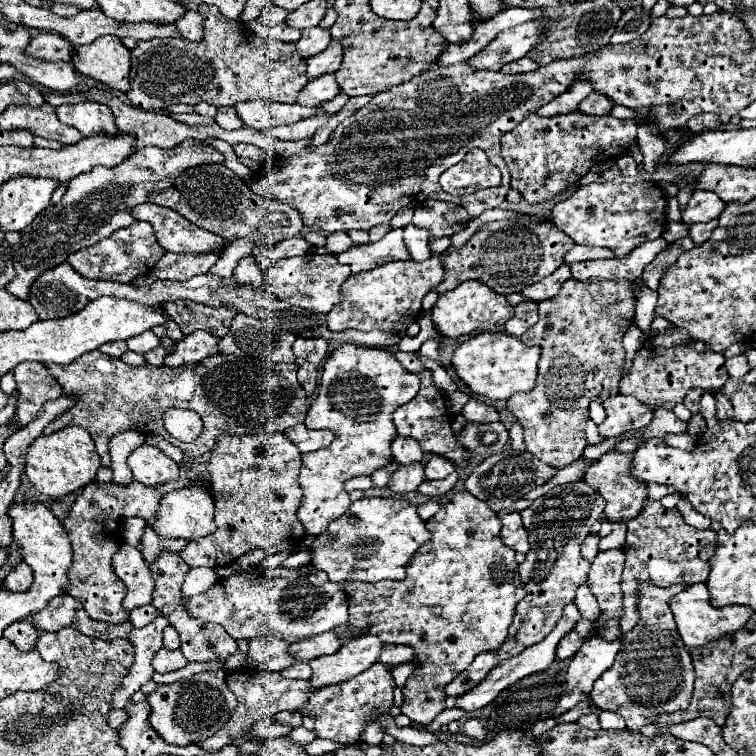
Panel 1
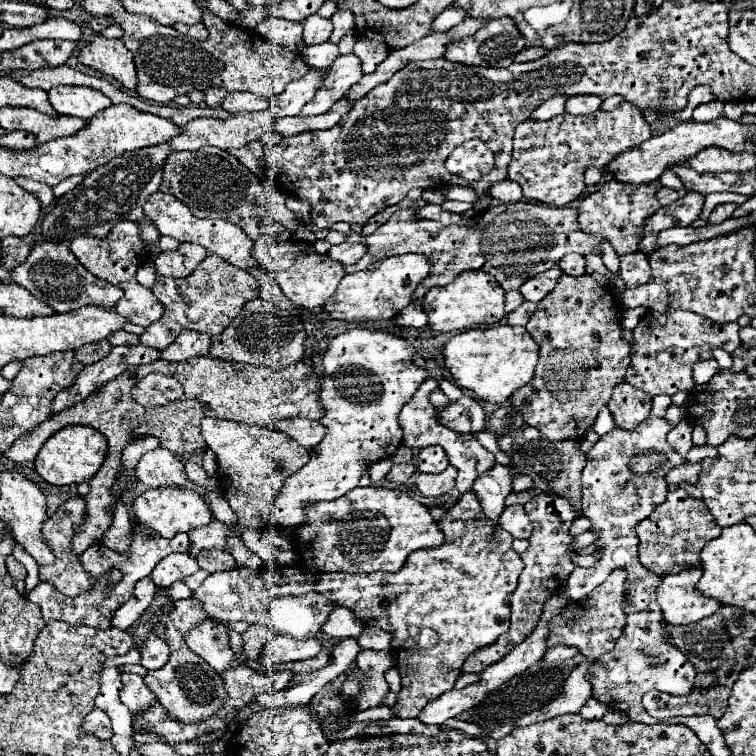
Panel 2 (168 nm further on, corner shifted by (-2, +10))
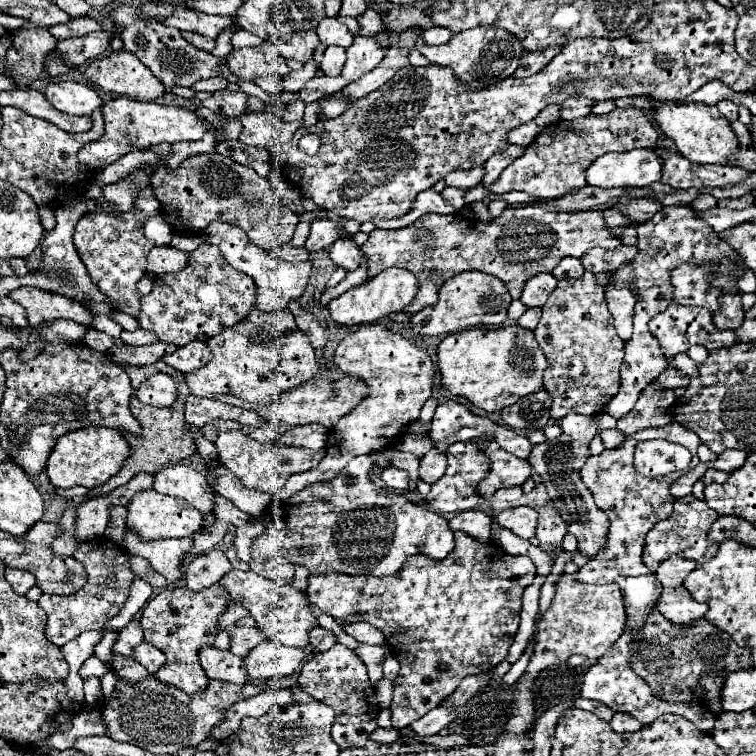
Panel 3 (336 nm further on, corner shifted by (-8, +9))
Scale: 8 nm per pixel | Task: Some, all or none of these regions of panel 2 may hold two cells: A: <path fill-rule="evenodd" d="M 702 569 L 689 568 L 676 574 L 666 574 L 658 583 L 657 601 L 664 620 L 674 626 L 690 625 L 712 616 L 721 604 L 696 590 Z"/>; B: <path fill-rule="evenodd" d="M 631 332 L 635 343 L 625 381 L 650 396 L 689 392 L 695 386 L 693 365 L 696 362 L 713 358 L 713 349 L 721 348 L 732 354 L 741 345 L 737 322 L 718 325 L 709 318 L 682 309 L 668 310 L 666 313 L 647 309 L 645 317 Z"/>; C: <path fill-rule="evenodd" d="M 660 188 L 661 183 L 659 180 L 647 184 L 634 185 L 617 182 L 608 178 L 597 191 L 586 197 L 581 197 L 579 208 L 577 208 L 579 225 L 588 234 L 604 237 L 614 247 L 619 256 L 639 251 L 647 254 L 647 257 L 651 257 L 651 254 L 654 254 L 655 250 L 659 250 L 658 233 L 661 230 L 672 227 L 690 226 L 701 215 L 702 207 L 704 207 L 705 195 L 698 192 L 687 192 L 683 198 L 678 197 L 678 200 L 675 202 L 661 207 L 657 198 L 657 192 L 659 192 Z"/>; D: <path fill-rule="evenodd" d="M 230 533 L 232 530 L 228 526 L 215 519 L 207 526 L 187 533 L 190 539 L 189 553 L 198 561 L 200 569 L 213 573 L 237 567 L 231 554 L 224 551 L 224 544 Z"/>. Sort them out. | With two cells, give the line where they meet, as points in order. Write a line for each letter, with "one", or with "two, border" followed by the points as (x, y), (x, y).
A: one
B: one
C: two, border (661, 207), (644, 221), (638, 243), (639, 250)
D: two, border (223, 551), (216, 548), (208, 549), (201, 551), (195, 557)

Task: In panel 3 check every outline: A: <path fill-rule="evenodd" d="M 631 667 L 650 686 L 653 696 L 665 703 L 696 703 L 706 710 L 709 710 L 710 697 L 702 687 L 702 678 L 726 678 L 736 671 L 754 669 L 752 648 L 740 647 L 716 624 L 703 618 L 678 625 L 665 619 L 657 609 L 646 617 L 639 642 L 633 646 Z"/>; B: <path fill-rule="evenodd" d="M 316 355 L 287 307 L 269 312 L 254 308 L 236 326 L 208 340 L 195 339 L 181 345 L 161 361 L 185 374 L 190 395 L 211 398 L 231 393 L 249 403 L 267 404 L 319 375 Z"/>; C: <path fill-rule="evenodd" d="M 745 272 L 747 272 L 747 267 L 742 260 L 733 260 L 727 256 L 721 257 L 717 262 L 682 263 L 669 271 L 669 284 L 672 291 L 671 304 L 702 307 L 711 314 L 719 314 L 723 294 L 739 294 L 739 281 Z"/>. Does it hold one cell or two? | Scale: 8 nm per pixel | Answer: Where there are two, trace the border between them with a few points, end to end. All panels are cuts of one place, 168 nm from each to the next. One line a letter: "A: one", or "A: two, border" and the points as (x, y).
A: one
B: two, border (207, 340), (206, 343), (212, 356), (201, 367), (185, 374)
C: one

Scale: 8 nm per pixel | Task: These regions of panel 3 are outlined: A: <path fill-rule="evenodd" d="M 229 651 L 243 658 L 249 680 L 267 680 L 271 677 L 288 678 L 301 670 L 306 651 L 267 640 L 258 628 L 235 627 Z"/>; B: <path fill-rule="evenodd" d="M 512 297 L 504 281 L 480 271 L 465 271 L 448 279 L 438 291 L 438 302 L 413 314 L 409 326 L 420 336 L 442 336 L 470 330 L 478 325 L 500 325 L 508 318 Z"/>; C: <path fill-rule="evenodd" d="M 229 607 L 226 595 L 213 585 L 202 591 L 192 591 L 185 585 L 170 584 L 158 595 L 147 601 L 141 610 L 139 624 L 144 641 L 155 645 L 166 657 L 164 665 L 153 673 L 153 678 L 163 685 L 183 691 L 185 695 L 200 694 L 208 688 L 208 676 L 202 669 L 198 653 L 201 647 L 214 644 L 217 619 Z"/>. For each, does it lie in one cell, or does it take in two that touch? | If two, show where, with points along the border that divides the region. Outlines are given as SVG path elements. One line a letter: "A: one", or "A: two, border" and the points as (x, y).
A: two, border (266, 640), (261, 641), (255, 646), (245, 658)
B: one
C: one

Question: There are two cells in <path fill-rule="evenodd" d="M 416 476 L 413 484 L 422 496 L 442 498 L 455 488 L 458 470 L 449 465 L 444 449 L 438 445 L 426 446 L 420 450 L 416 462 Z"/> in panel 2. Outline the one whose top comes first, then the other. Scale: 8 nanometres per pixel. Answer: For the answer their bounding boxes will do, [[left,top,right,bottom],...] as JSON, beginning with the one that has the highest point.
[[416,445,449,474],[413,465,458,499]]

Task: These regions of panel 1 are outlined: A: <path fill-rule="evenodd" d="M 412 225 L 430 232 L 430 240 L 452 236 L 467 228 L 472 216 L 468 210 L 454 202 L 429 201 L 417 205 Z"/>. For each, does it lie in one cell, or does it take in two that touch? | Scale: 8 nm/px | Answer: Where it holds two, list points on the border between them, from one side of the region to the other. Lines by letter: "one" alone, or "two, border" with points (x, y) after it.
A: one

